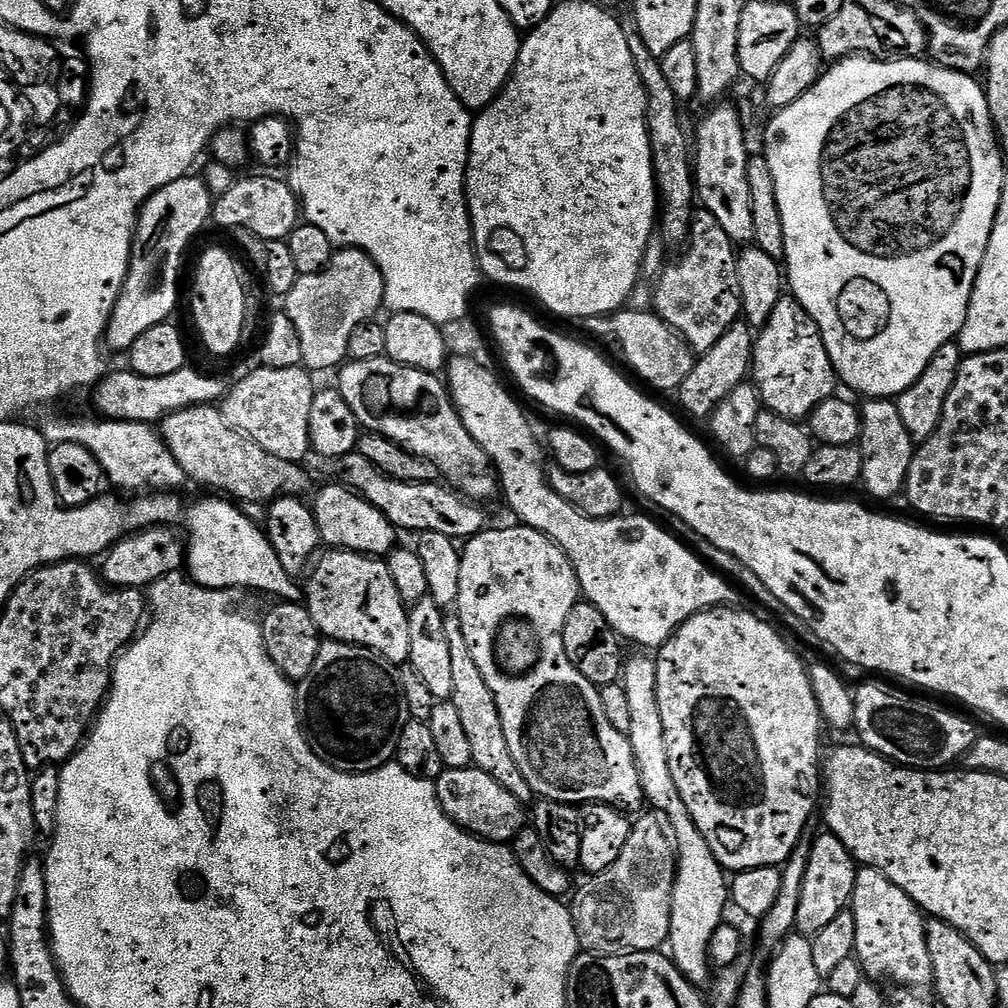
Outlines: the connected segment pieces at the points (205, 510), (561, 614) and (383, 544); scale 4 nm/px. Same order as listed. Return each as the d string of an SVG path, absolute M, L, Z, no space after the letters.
M231 499L200 500L188 512L188 528L192 533L186 536L186 572L195 584L204 588L241 590L253 584L260 592L276 594L284 602L292 602L301 595L301 587L294 583L294 577L282 570L274 546L270 546L268 533L260 528Z
M489 527L463 545L458 598L454 605L470 658L474 658L474 666L478 666L482 678L486 678L486 686L490 686L490 694L498 704L498 714L502 714L502 730L506 730L510 755L518 762L522 778L530 782L533 793L541 800L573 806L611 804L628 814L639 813L645 798L634 750L627 735L606 722L599 688L586 682L586 678L570 666L570 658L566 658L562 646L566 614L574 610L582 596L574 566L546 534L533 528L515 527Z
M328 482L328 485L317 494L316 501L311 501L310 507L314 518L318 522L320 539L329 549L360 552L363 556L384 558L393 548L397 547L398 540L396 540L396 536L398 536L398 529L377 508L370 506L370 502L366 502L358 494L354 494L350 489L344 488L338 483Z

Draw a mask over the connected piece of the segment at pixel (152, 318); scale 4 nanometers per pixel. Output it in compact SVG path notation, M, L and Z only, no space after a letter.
M189 174L170 182L170 186L162 186L140 209L136 221L136 234L132 237L128 277L112 311L108 329L104 331L104 344L109 353L127 353L134 346L134 342L142 338L146 330L150 330L150 326L166 324L173 319L172 311L180 300L180 263L184 260L184 251L187 250L188 243L203 230L204 223L209 223L213 203L214 192L211 192L196 174Z

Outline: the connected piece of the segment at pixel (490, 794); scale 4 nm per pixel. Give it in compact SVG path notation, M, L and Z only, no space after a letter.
M445 768L434 782L436 797L442 810L458 828L477 836L479 840L489 840L491 844L507 845L526 827L526 806L510 794L486 770L471 768Z

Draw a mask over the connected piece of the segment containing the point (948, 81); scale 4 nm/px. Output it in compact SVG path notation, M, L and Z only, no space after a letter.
M857 54L847 57L831 65L832 69L825 71L820 79L808 92L802 94L794 103L777 111L769 122L768 129L764 132L764 149L762 155L770 166L770 174L774 178L774 194L778 198L778 210L782 218L782 234L784 235L784 259L783 267L786 269L786 284L791 295L795 296L802 307L814 318L818 330L822 334L822 342L826 346L826 354L830 354L830 362L834 366L839 383L848 388L853 388L856 392L861 392L864 398L898 398L930 366L930 358L942 346L953 343L959 337L962 326L966 322L966 314L970 306L970 298L974 290L974 282L978 278L978 270L982 266L982 258L986 254L986 246L990 242L990 234L994 230L994 222L998 214L998 206L1002 196L1002 186L1006 183L1004 176L1004 156L1005 153L1000 147L1000 141L996 135L995 128L992 127L992 115L988 109L988 93L985 85L976 81L975 75L966 72L956 72L953 68L941 68L935 62L929 62L924 58L869 58L864 54Z

